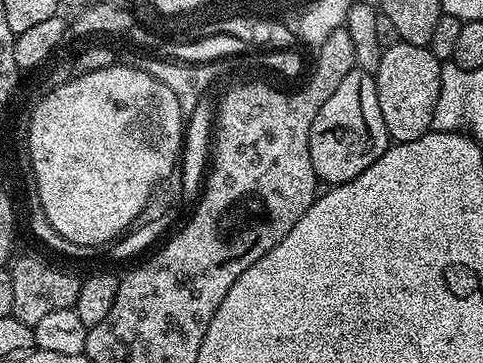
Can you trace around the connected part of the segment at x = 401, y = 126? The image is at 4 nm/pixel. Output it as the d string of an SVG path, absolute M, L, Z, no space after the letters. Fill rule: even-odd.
M401 42L383 49L381 64L377 66L374 79L382 122L395 143L414 142L432 128L434 110L440 97L441 71L441 60L428 47Z

